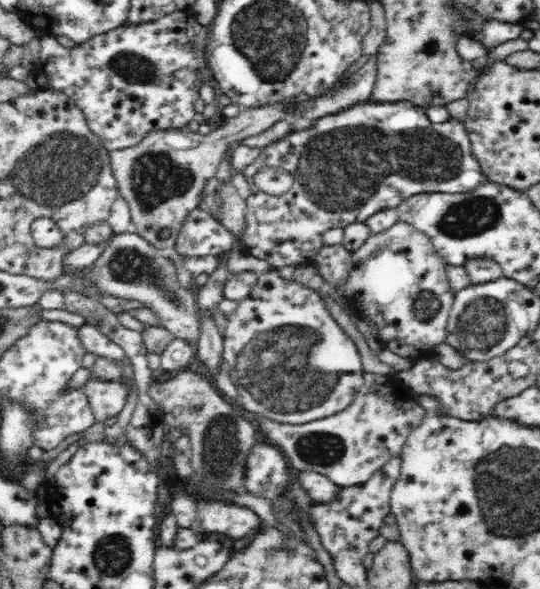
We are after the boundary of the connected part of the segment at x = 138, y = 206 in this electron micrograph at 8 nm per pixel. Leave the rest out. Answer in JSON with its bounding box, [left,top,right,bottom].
[108,95,310,252]

